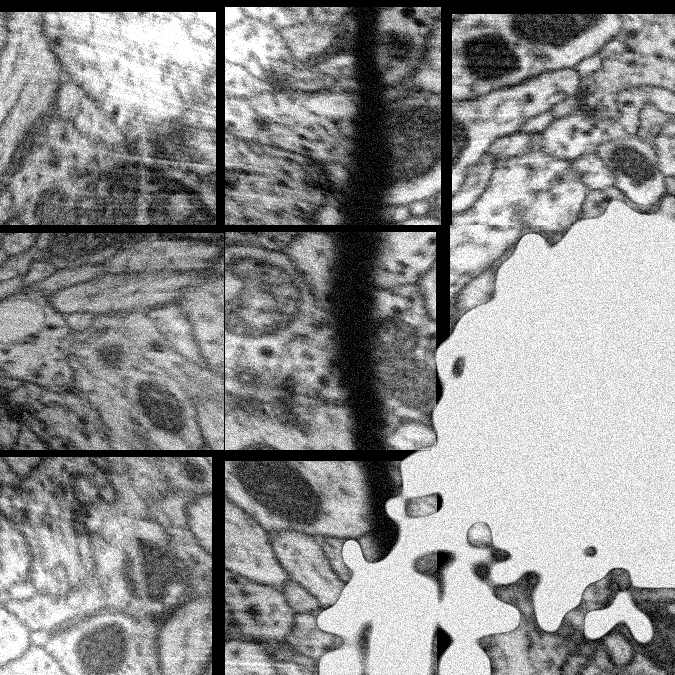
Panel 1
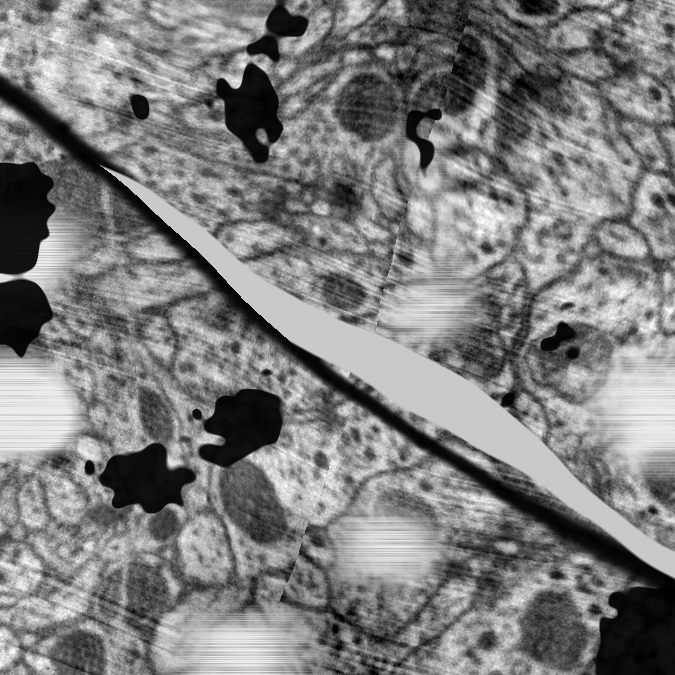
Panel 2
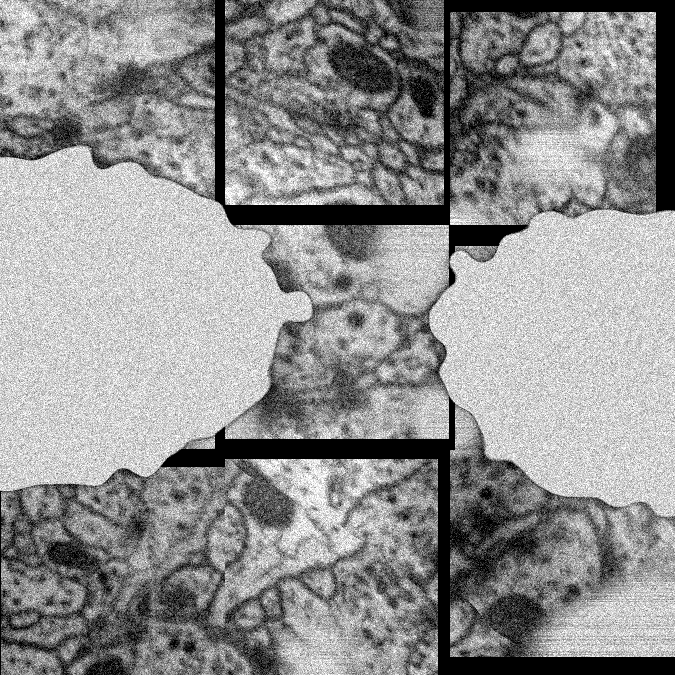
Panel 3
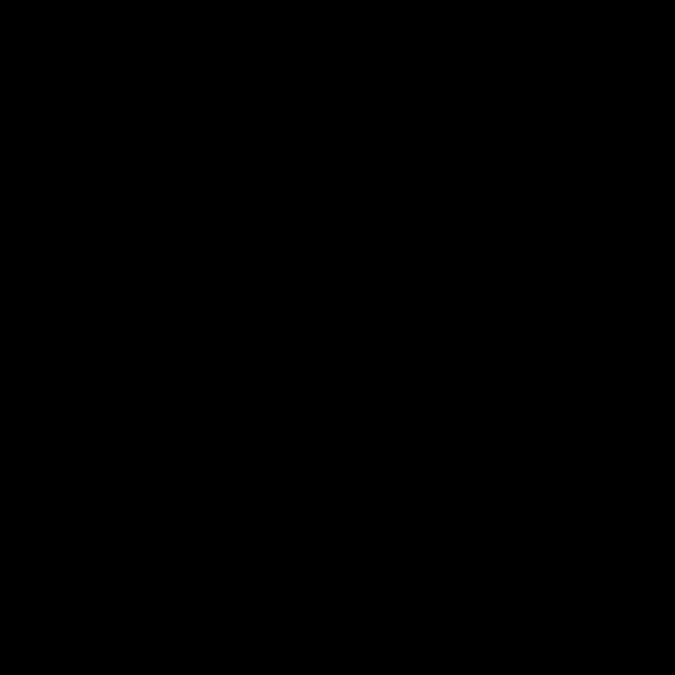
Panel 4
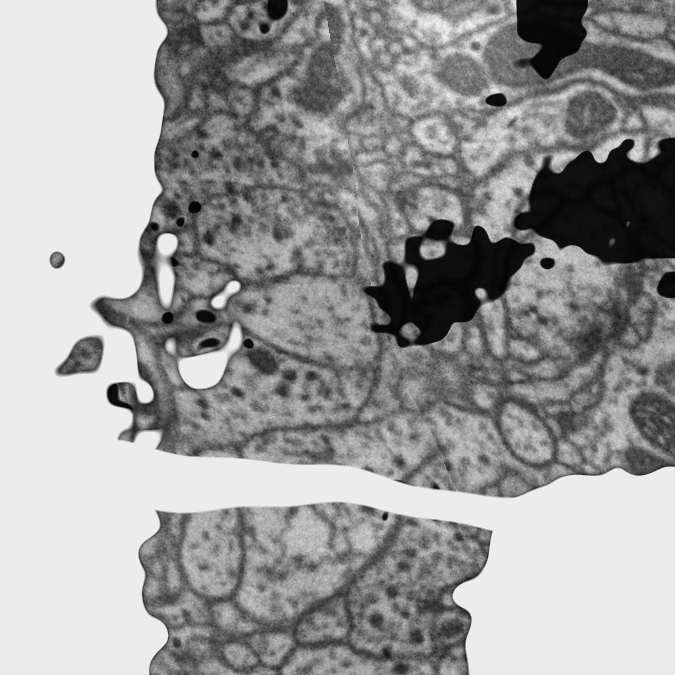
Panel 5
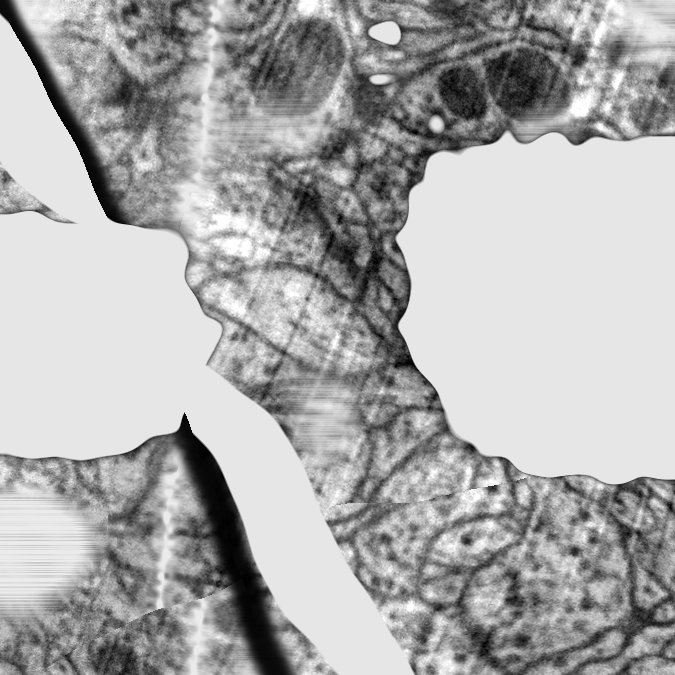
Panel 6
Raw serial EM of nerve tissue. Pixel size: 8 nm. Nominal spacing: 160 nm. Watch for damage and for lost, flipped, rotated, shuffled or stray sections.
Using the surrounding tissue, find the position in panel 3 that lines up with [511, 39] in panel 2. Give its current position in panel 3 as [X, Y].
[464, 84]

